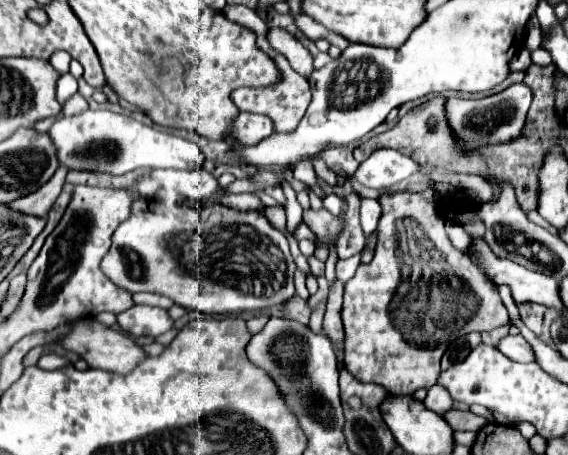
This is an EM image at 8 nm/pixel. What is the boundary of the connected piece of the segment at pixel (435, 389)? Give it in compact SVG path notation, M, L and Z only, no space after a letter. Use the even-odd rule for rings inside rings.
M434 384L434 386L428 390L428 396L426 396L424 404L426 404L430 410L442 414L442 412L446 412L446 410L452 408L452 398L450 398L450 394L444 390L444 386Z

